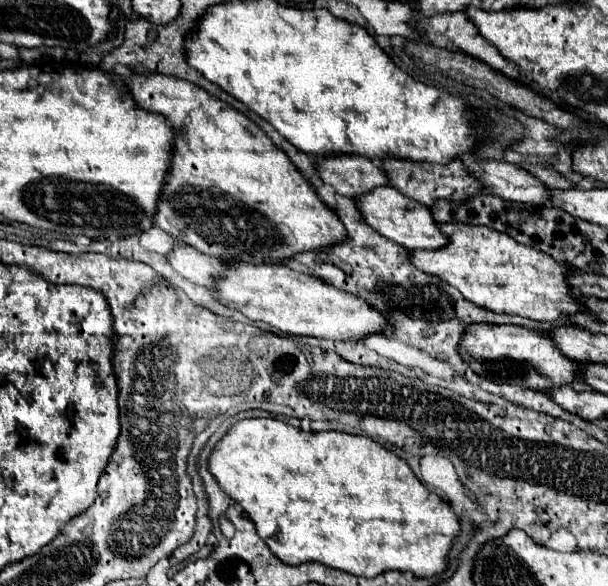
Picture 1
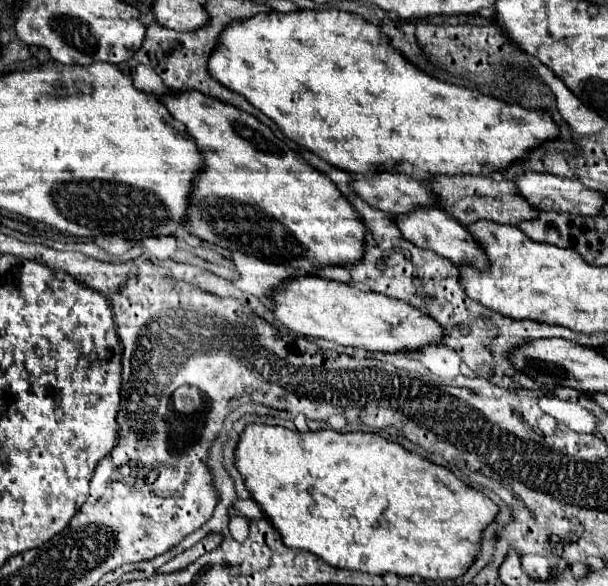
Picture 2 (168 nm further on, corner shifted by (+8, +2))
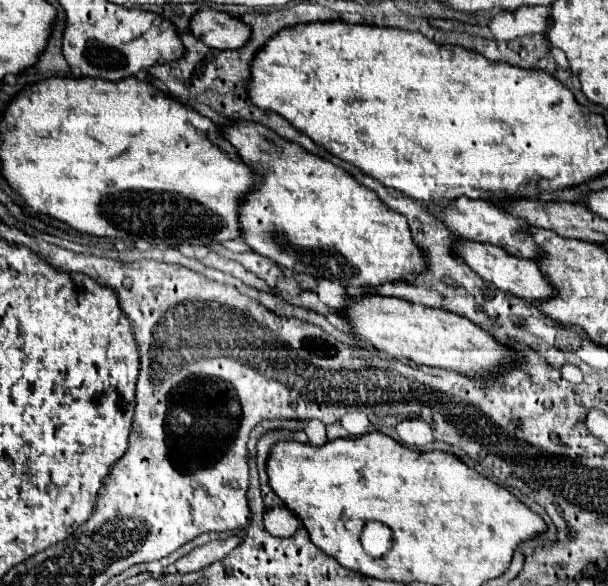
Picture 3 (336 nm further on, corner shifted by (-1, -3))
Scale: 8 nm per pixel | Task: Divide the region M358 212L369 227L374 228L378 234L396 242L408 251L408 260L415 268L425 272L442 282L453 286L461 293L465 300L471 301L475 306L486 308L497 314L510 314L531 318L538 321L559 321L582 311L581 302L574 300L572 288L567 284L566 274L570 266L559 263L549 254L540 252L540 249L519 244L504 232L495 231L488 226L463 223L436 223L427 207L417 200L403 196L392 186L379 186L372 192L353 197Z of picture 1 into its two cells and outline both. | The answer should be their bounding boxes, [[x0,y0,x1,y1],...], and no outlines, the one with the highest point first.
[[353,186,447,250],[408,223,582,321]]

